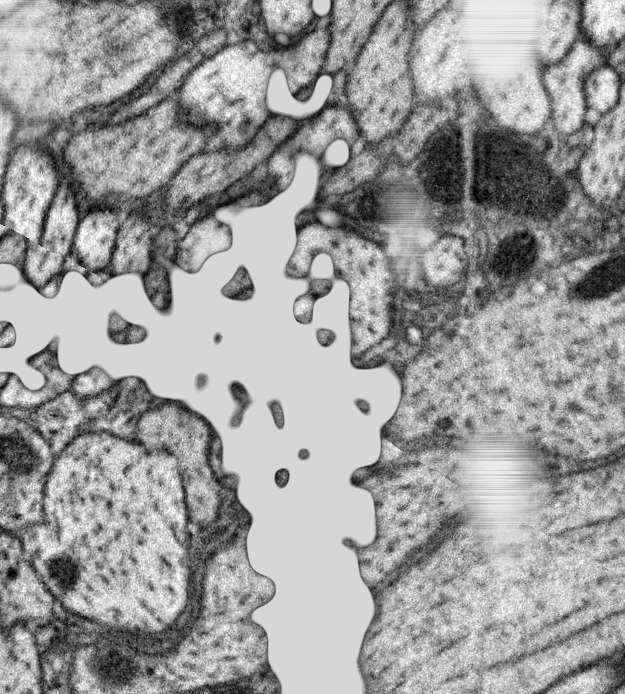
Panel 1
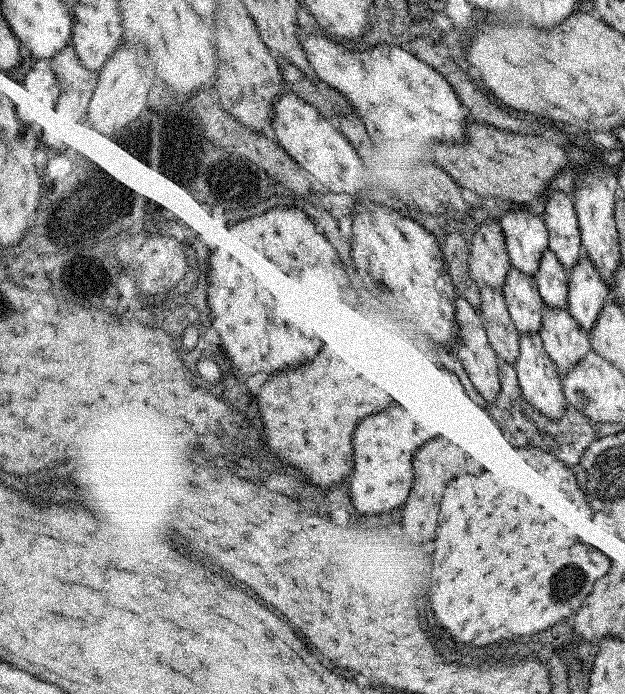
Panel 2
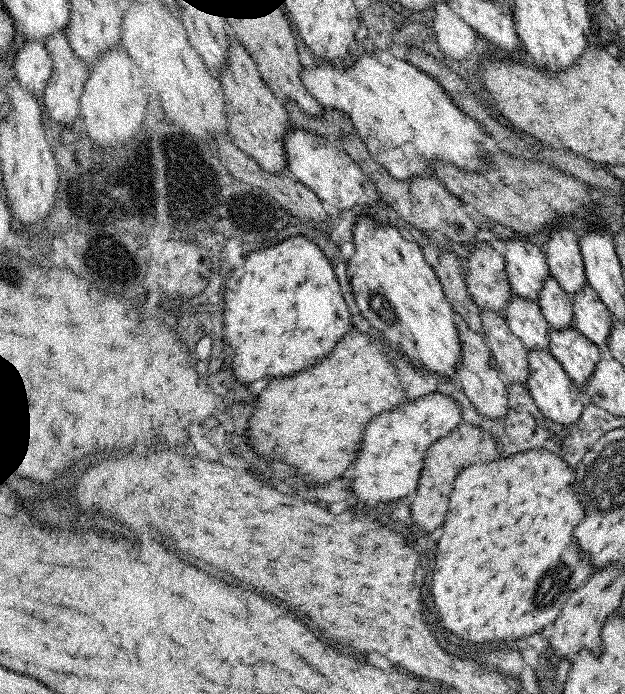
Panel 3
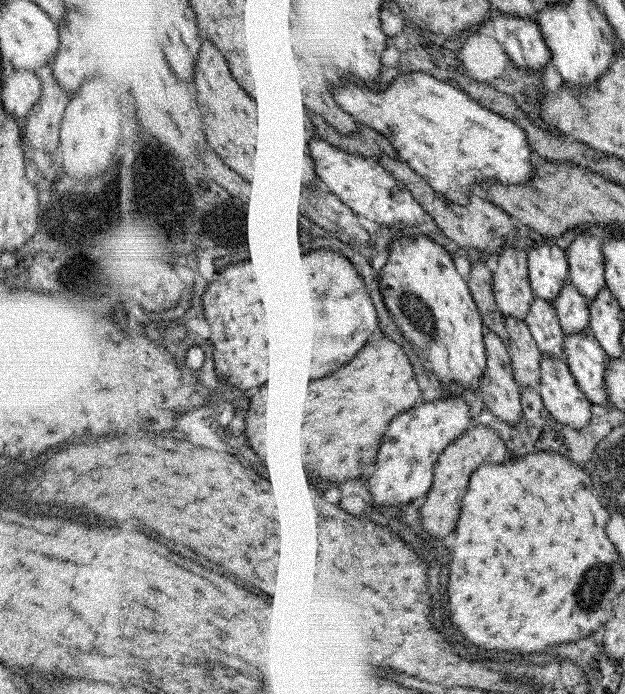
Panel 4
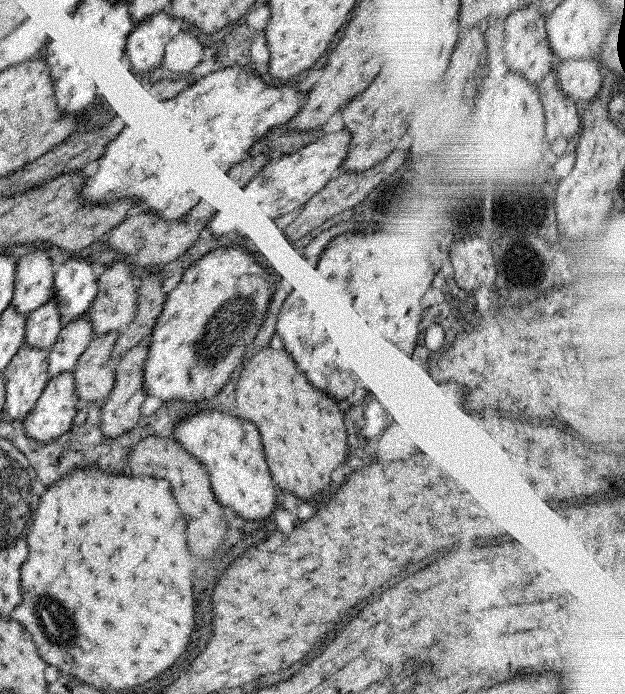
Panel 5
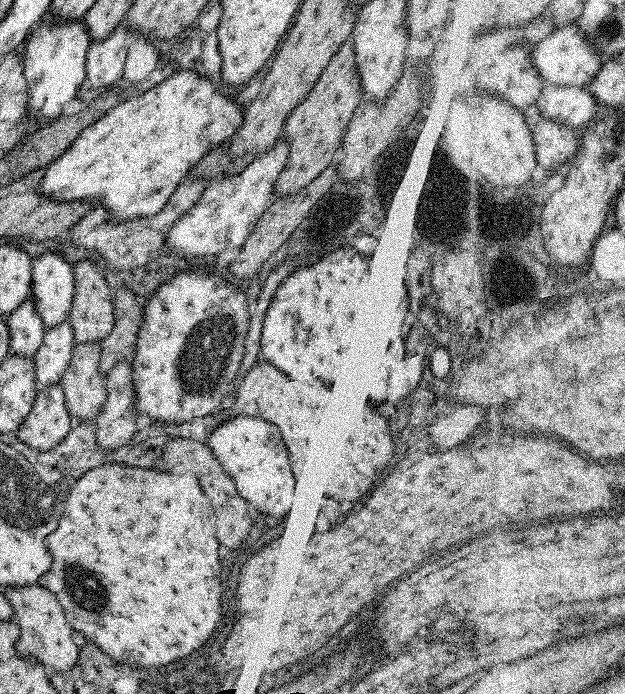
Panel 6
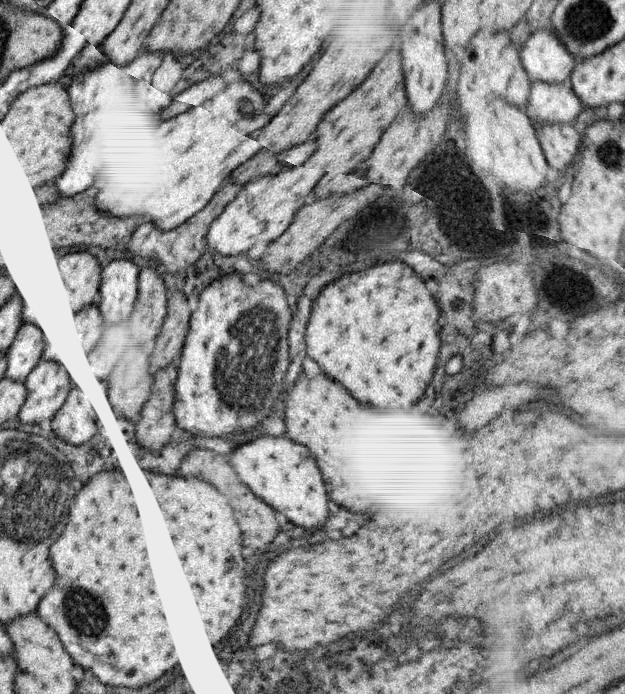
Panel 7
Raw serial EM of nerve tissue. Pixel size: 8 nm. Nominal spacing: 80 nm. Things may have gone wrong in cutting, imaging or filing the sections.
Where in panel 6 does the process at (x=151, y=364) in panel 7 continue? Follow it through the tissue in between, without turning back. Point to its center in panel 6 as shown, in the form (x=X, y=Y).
(x=127, y=311)

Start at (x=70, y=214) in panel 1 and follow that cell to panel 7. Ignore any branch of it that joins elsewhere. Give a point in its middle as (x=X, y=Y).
(x=78, y=273)

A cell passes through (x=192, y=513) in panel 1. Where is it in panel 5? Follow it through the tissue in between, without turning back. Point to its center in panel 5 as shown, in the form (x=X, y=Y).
(x=152, y=456)

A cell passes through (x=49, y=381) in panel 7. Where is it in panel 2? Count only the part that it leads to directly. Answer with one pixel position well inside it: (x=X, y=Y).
(x=562, y=337)

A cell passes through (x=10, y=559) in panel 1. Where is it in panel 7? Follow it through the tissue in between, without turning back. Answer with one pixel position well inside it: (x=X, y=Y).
(x=44, y=674)

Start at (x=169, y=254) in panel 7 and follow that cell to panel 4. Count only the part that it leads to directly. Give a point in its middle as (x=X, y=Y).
(x=478, y=225)

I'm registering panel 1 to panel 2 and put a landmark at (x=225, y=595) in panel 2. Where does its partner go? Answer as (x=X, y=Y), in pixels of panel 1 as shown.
(x=414, y=585)

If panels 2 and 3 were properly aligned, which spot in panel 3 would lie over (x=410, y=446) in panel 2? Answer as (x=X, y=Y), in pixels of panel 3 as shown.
(x=426, y=434)

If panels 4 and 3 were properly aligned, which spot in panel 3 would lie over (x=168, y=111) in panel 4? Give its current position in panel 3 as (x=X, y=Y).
(x=202, y=114)

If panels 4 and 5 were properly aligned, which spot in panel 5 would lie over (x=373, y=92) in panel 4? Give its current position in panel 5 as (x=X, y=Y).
(x=284, y=81)

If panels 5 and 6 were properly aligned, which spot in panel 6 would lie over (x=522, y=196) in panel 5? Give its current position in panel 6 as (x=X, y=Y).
(x=513, y=205)

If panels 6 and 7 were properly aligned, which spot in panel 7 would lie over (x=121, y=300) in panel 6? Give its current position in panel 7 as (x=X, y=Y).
(x=178, y=292)

